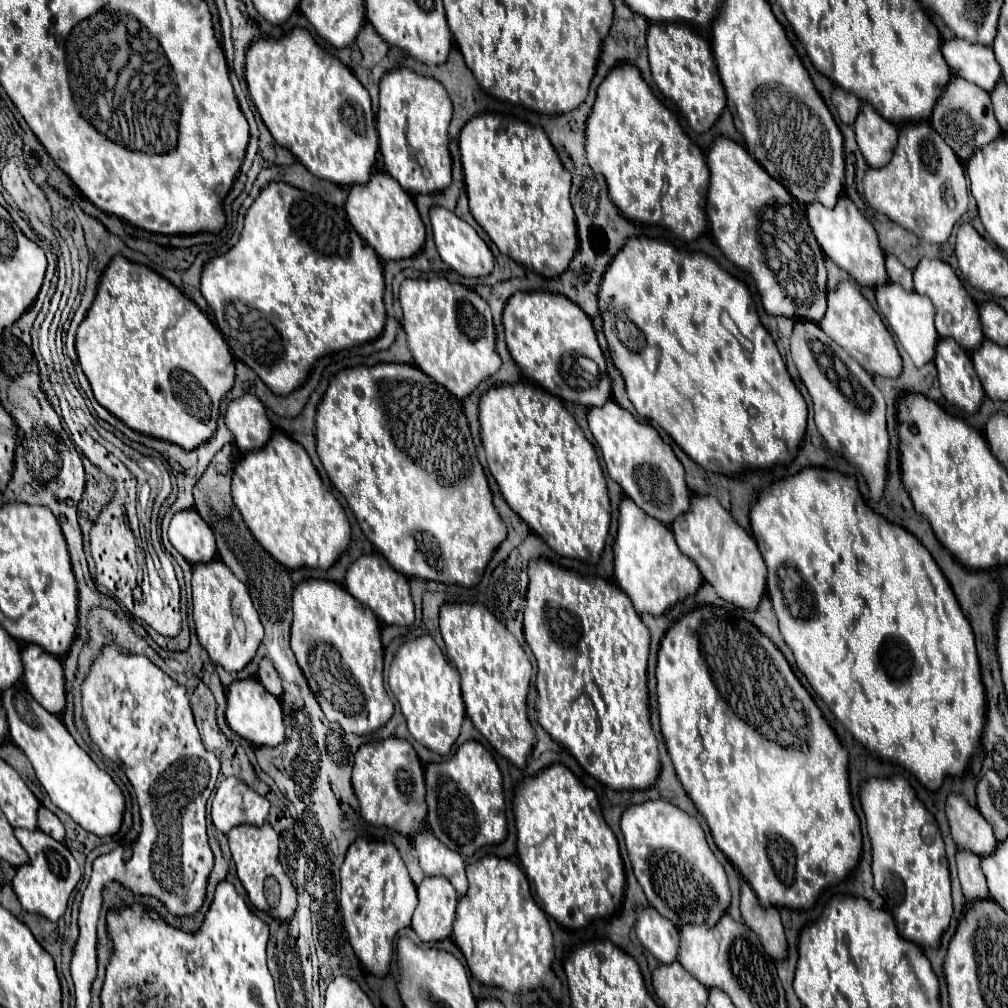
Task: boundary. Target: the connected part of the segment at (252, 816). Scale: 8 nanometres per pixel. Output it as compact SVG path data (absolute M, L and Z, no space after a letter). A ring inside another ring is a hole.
M236 777L224 779L212 799L212 823L222 833L228 833L238 825L256 825L260 827L270 811L266 797L258 795L246 783Z

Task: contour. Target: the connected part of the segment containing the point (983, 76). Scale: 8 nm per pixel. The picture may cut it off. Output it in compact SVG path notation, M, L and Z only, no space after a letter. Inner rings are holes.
M962 39L944 41L942 53L954 75L964 77L966 81L982 87L984 91L992 91L998 83L1002 71L998 61L994 59L992 47L968 43Z

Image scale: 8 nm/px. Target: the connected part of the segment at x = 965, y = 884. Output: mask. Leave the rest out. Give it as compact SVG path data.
M962 849L958 851L956 861L958 861L958 879L962 883L962 893L966 901L988 899L988 887L980 867L980 857L974 855L972 851Z

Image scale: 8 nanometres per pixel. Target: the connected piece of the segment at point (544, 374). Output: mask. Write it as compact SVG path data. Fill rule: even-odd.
M548 291L514 293L504 307L504 331L508 351L520 371L548 393L584 407L602 405L610 399L612 379L606 373L606 361L592 321L568 297ZM580 359L594 361L598 371L582 369Z

